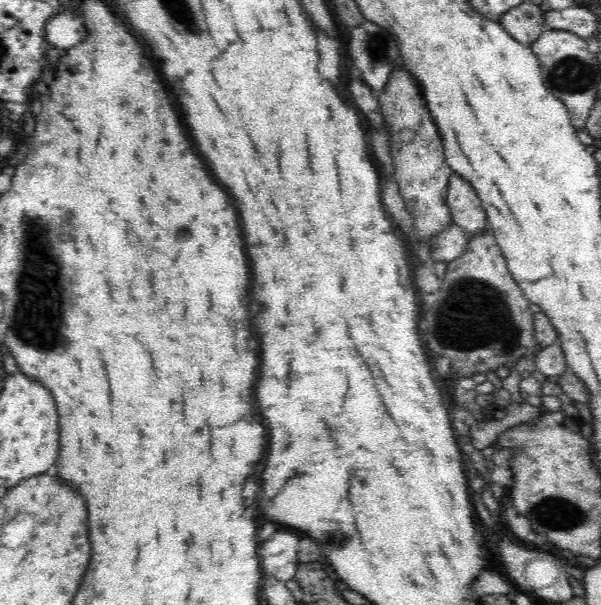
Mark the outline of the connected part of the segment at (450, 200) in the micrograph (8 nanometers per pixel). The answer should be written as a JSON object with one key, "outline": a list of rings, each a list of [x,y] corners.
{"outline":[[[455,173],[448,180],[447,205],[453,223],[470,238],[485,230],[487,217],[480,197],[467,180]]]}

